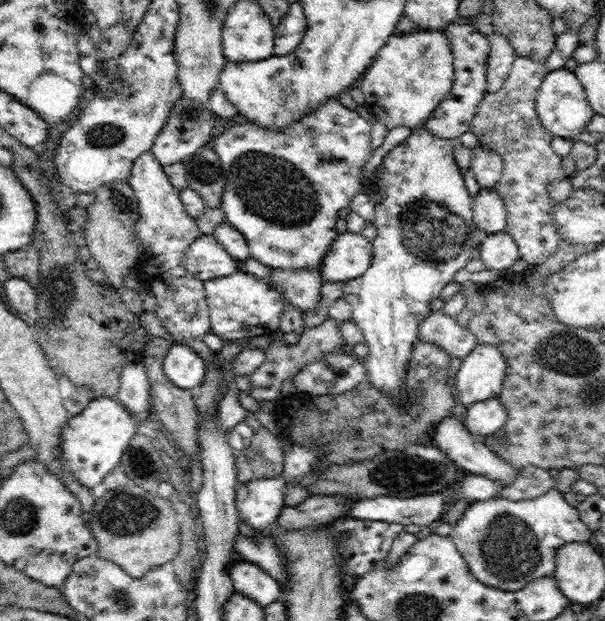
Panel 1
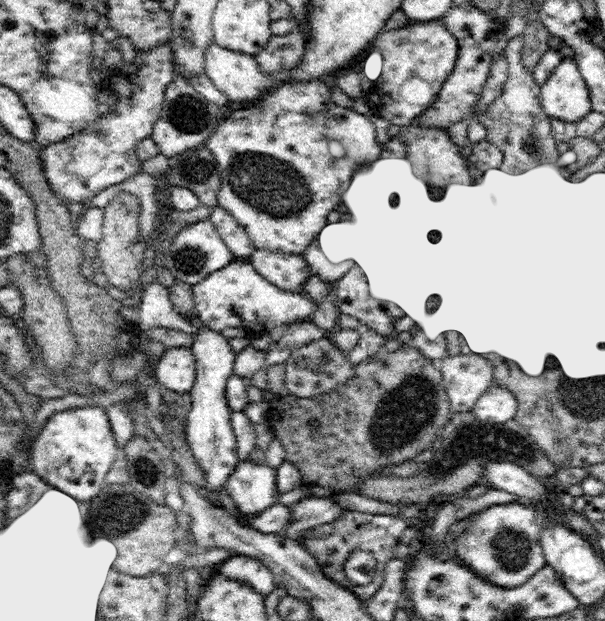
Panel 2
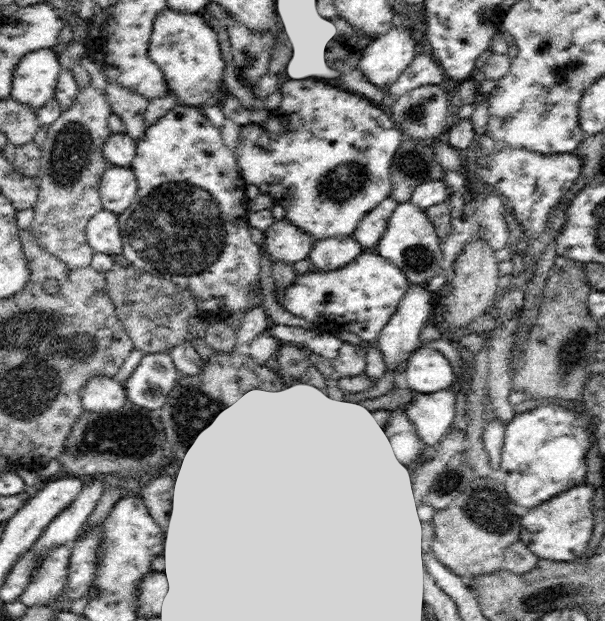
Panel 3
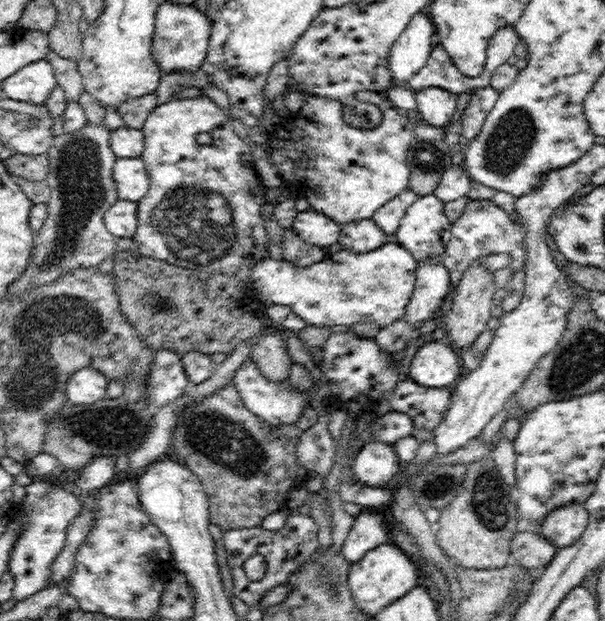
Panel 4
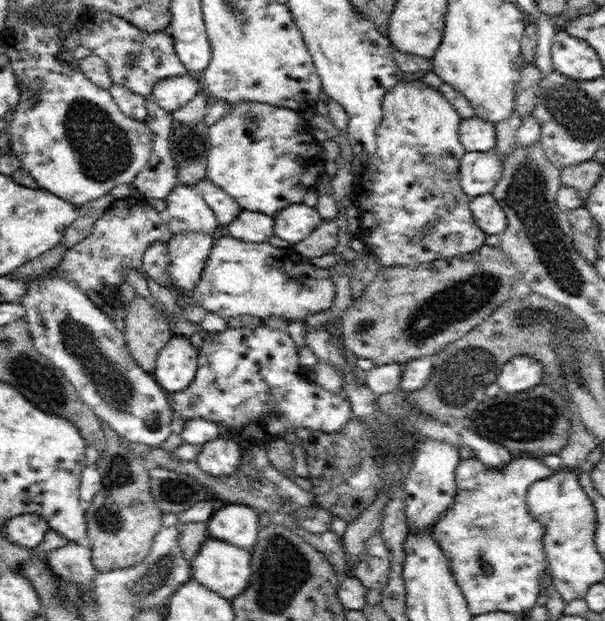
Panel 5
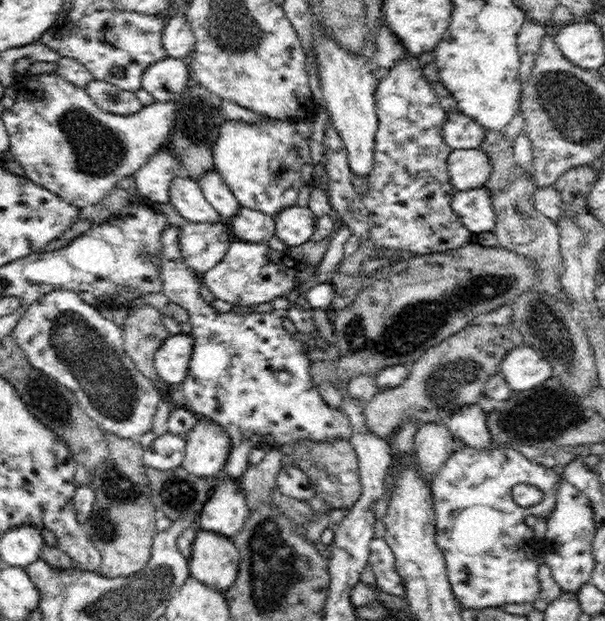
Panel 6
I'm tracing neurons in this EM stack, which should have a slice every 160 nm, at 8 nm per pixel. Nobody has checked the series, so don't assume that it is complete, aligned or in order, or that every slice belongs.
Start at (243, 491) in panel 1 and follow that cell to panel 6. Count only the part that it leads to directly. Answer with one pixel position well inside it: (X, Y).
(207, 447)

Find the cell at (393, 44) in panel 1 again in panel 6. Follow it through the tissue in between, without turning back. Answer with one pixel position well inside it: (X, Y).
(419, 12)

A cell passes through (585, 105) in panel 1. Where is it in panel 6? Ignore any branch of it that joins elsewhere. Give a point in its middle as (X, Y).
(583, 43)

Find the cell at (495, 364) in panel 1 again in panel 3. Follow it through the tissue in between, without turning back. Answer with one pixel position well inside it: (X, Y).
(148, 386)

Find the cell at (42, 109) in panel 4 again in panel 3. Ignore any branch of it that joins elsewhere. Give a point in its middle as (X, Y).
(17, 123)

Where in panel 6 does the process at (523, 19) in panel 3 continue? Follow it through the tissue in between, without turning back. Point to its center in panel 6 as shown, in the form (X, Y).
(70, 147)

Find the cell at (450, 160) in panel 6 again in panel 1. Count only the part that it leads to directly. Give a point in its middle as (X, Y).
(489, 210)

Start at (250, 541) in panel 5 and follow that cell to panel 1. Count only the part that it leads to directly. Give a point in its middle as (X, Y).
(248, 578)

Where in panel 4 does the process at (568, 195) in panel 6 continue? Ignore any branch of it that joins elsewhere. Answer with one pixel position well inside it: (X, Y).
(31, 167)

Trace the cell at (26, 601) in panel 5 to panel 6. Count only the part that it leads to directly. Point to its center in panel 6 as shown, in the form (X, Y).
(15, 596)

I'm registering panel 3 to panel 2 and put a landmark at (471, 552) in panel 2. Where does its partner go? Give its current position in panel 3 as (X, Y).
(133, 552)

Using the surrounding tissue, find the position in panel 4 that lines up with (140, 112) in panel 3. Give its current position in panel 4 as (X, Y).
(141, 115)

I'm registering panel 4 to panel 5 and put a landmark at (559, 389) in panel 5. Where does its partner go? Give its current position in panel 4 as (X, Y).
(38, 392)

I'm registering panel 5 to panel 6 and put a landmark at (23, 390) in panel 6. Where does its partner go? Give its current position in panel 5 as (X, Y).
(31, 392)

